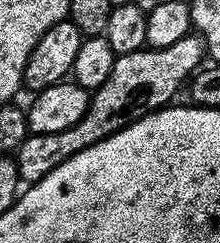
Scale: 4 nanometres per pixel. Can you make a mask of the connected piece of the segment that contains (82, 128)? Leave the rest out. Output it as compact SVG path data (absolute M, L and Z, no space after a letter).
M197 35L176 39L176 43L163 49L147 47L128 55L115 56L112 72L108 79L104 79L104 83L100 83L98 89L91 92L90 106L88 111L84 111L84 119L80 119L80 123L72 123L68 131L52 131L52 135L30 133L27 136L16 154L19 178L26 183L44 179L48 171L60 167L60 163L72 159L72 155L108 139L113 133L120 132L144 115L169 106L177 98L174 96L177 95L178 88L181 85L183 88L198 72L203 64L202 57L204 61L202 38Z

